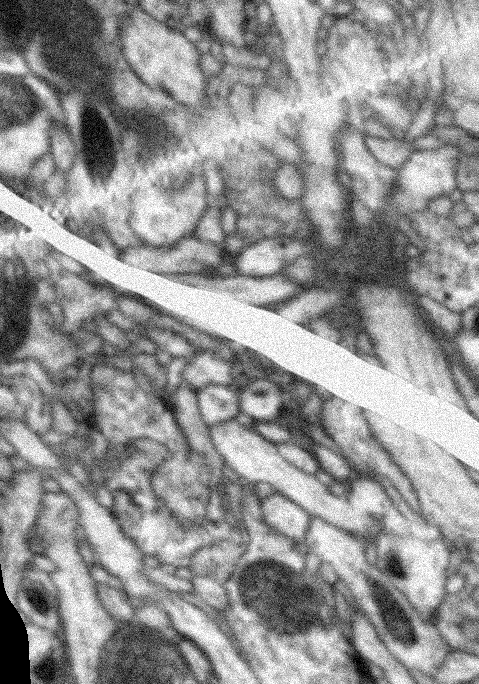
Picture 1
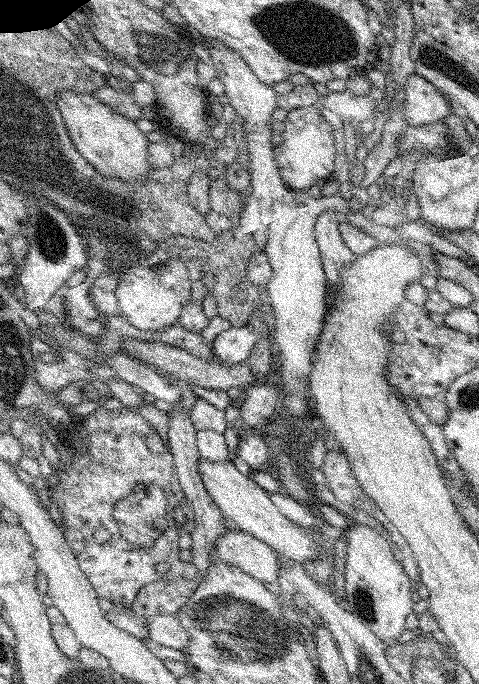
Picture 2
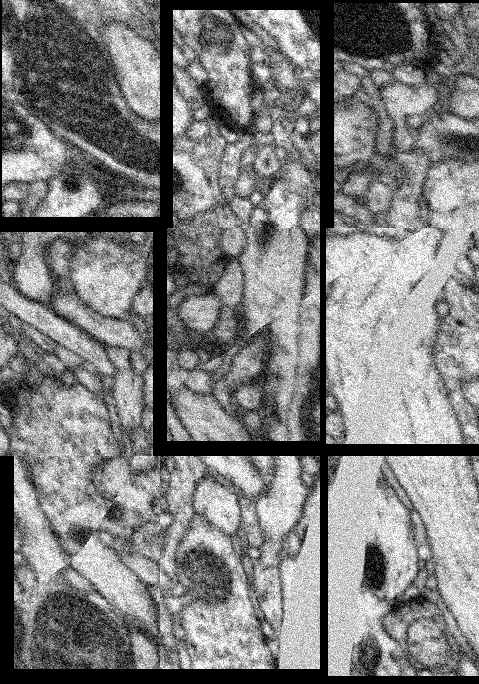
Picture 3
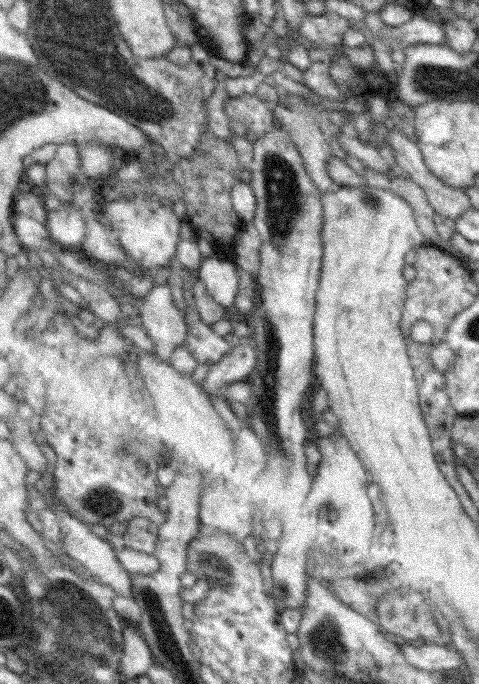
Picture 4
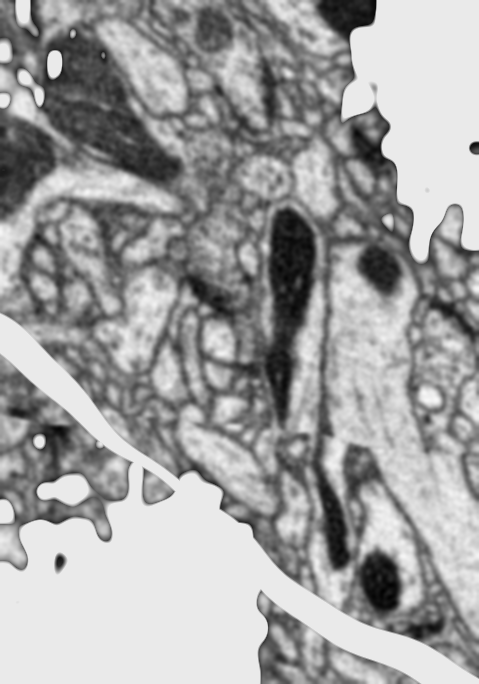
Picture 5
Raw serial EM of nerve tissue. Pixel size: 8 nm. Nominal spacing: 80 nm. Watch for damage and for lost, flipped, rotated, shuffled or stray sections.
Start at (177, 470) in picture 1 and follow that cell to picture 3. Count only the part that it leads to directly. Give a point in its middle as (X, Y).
(115, 478)

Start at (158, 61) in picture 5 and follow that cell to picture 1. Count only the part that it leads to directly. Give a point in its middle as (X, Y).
(165, 58)

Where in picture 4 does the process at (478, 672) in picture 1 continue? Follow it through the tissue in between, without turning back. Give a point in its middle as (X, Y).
(435, 659)

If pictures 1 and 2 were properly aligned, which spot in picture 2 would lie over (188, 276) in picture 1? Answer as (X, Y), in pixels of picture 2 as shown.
(173, 353)

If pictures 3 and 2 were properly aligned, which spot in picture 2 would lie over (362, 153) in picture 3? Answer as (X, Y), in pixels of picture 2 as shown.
(326, 165)

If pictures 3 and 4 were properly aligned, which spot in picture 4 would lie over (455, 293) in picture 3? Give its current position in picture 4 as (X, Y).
(419, 257)

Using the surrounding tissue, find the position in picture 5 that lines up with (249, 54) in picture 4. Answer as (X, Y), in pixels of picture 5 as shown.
(267, 119)

